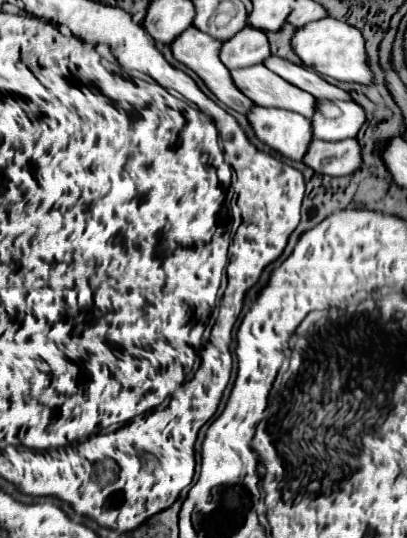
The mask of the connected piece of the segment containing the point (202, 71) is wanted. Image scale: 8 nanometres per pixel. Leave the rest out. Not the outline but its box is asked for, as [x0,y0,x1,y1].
[170,27,252,113]

